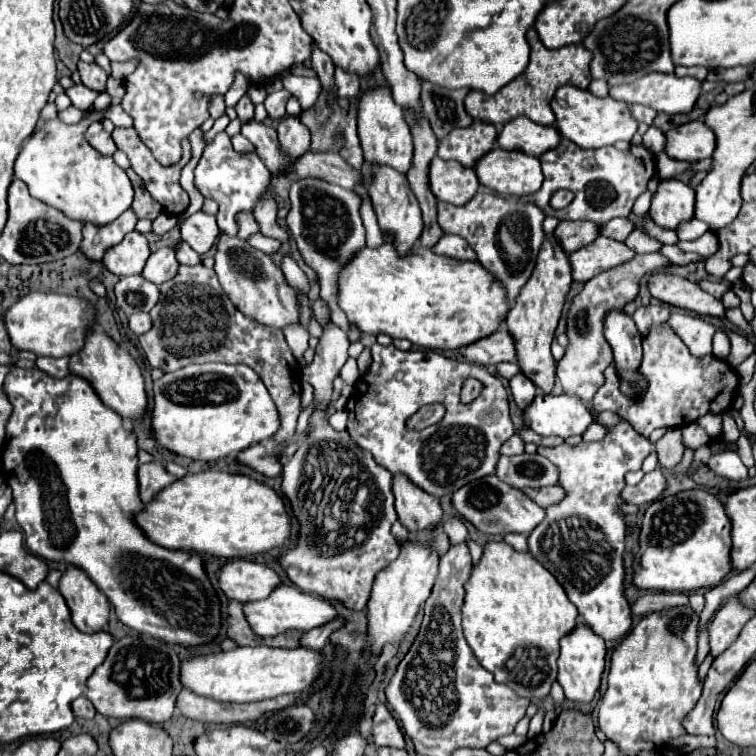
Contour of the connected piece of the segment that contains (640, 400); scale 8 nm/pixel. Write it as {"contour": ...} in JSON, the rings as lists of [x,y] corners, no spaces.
{"contour":[[[654,327],[644,339],[644,357],[640,371],[646,375],[648,385],[640,395],[622,395],[620,381],[610,365],[604,375],[606,383],[598,389],[592,403],[596,411],[612,411],[626,419],[638,433],[648,437],[656,427],[680,427],[696,421],[706,413],[724,413],[736,395],[738,375],[726,361],[712,355],[694,359],[680,337],[670,327]]]}

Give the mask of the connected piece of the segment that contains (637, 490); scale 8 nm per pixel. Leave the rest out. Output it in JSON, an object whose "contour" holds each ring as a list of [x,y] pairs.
{"contour":[[[656,467],[654,471],[646,473],[644,479],[638,485],[626,485],[624,491],[620,493],[622,501],[632,503],[632,505],[650,505],[658,499],[664,499],[666,495],[666,477],[664,473]]]}

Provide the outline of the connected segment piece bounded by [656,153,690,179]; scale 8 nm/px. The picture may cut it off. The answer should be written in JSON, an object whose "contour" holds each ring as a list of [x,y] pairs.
{"contour":[[[658,153],[658,155],[656,155],[656,167],[658,167],[658,177],[660,177],[660,179],[670,179],[670,177],[686,171],[690,165],[688,165],[688,163],[672,161],[672,159],[668,159],[666,153]]]}

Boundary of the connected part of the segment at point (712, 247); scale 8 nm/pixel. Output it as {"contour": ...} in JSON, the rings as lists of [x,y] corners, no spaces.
{"contour":[[[707,231],[699,239],[691,242],[679,241],[677,246],[684,252],[694,252],[709,257],[718,250],[719,244],[716,235]]]}

